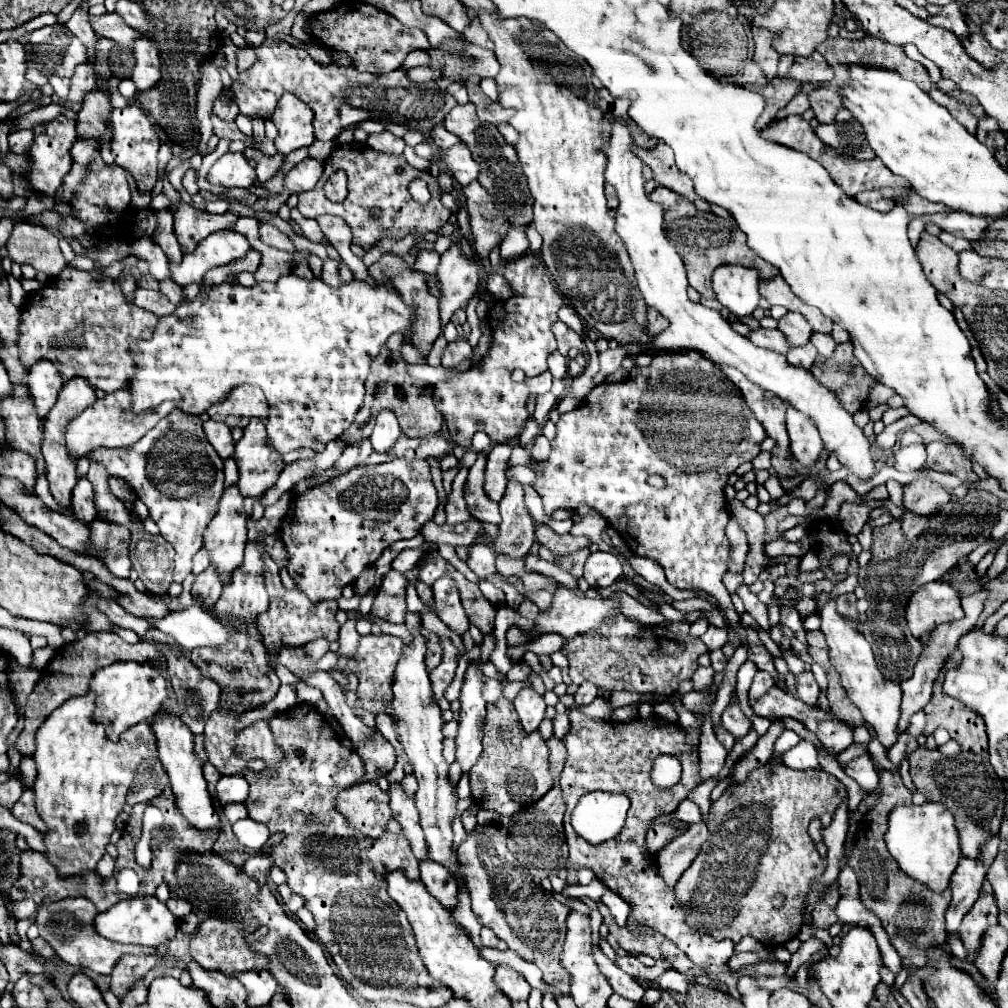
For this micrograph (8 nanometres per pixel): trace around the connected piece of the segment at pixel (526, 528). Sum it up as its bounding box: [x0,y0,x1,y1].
[494,479,534,559]

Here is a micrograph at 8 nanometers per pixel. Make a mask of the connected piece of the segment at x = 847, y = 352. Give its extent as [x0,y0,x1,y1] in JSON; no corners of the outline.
[811,341,879,415]

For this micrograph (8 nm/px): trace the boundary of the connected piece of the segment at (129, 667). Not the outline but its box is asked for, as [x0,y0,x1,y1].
[90,661,168,739]

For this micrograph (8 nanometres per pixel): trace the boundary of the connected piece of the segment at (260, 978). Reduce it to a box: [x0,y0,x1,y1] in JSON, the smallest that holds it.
[238,971,278,1007]

